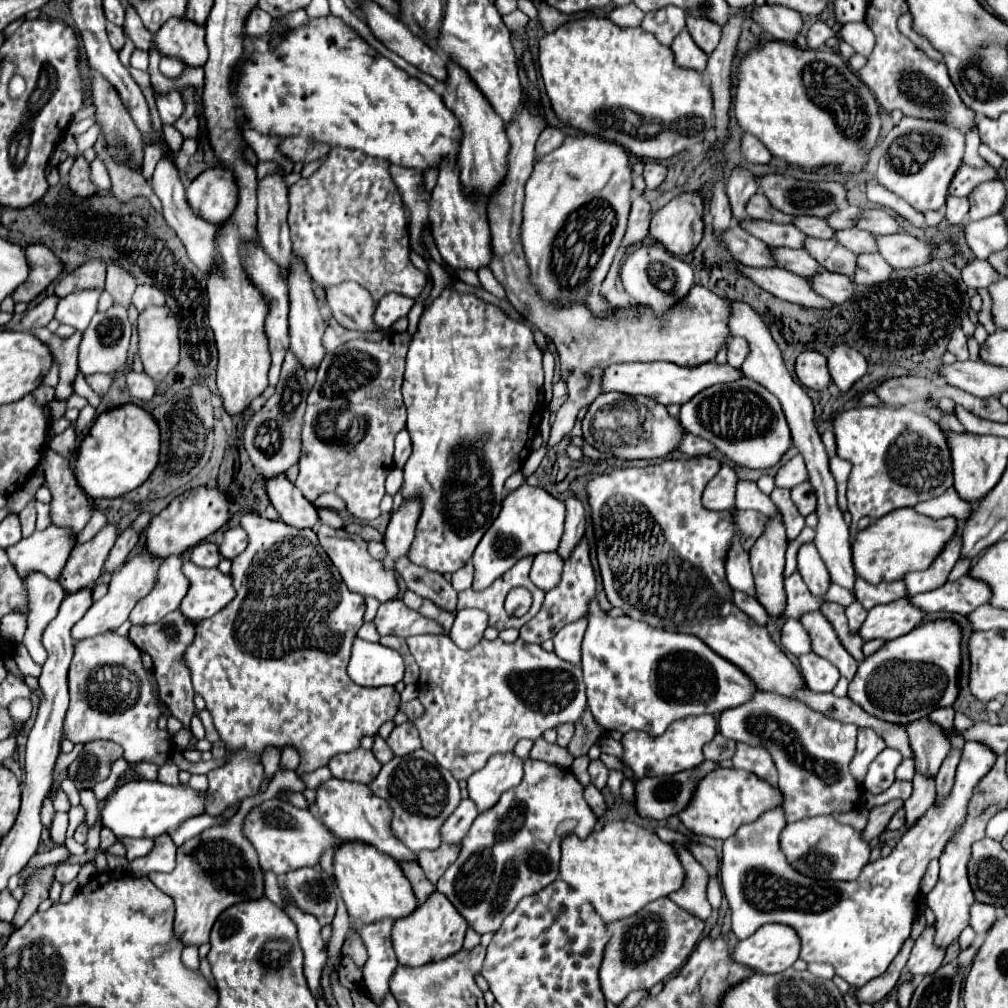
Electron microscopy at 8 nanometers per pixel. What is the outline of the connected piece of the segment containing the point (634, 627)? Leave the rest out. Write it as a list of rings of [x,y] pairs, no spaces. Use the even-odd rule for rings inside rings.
[[[597,599],[591,601],[587,619],[589,625],[583,637],[583,679],[587,685],[587,705],[595,721],[607,731],[615,729],[627,733],[631,729],[641,729],[647,731],[651,737],[659,737],[673,721],[685,719],[689,715],[721,713],[753,699],[753,695],[761,691],[737,665],[731,665],[715,651],[709,651],[709,647],[705,647],[705,643],[701,643],[701,639],[697,639],[695,635],[653,629],[651,625],[635,621],[627,615],[609,617],[599,609]],[[655,667],[665,667],[663,689],[658,689],[658,675],[657,672],[653,673]]]

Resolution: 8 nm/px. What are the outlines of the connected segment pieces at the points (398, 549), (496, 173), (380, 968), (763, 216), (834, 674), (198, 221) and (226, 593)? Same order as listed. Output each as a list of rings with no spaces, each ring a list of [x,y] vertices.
[[[409,501],[403,503],[401,509],[391,517],[389,527],[383,535],[383,543],[387,549],[387,555],[381,559],[383,567],[389,571],[395,567],[399,557],[405,557],[409,551],[409,545],[413,541],[413,533],[415,533],[415,523],[419,517],[419,507],[417,503]]]
[[[455,61],[447,63],[449,67],[449,83],[445,85],[443,101],[447,103],[447,109],[453,111],[453,115],[459,119],[461,127],[461,143],[459,143],[459,153],[457,161],[461,165],[461,183],[473,191],[473,193],[485,193],[487,197],[493,193],[497,183],[505,177],[507,169],[507,151],[509,151],[509,139],[505,135],[503,119],[489,107],[489,101],[485,95],[481,95],[479,87],[471,83],[469,75],[465,75],[463,67],[459,67]]]
[[[381,919],[381,923],[363,925],[359,935],[367,947],[367,963],[361,967],[361,981],[369,999],[379,1007],[381,999],[389,993],[389,977],[393,975],[397,963],[393,945],[391,945],[391,927],[393,919]]]
[[[757,193],[749,199],[747,215],[757,221],[773,221],[773,223],[793,223],[793,219],[795,219],[793,215],[785,215],[785,213],[773,209],[769,199],[765,199],[765,195],[761,195],[761,193]]]
[[[813,653],[799,657],[799,671],[811,691],[831,691],[841,677],[829,661]]]
[[[169,157],[161,159],[155,167],[155,173],[151,177],[151,185],[153,185],[153,191],[155,195],[161,199],[163,203],[163,217],[167,221],[167,225],[177,233],[177,237],[183,241],[185,249],[187,249],[187,255],[189,259],[195,263],[195,267],[201,271],[201,275],[207,277],[207,271],[213,271],[219,263],[221,263],[221,255],[217,251],[217,235],[219,235],[219,229],[221,225],[213,225],[201,217],[197,217],[193,213],[193,209],[189,207],[189,201],[187,201],[187,195],[185,195],[185,187],[181,183],[181,177],[179,177],[179,171],[175,169],[175,165],[171,163]]]
[[[183,561],[183,573],[191,585],[179,611],[193,623],[213,617],[235,597],[231,577],[219,569],[201,569],[191,561]]]

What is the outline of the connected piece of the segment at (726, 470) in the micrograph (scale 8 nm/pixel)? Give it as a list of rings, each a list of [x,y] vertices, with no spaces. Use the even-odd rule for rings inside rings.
[[[723,465],[717,477],[713,477],[703,491],[703,507],[711,511],[733,511],[735,483],[737,483],[735,471],[729,465]]]

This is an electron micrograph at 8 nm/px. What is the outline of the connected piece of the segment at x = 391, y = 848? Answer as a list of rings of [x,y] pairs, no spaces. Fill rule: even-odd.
[[[331,777],[329,781],[323,781],[317,787],[317,799],[315,805],[319,809],[319,817],[333,831],[333,835],[341,841],[363,841],[363,843],[373,843],[383,853],[389,853],[393,859],[403,861],[403,859],[417,859],[413,851],[409,851],[401,841],[397,841],[391,835],[389,823],[391,823],[391,809],[385,803],[385,799],[377,797],[371,793],[371,789],[363,783],[353,783],[353,781],[343,781]]]

